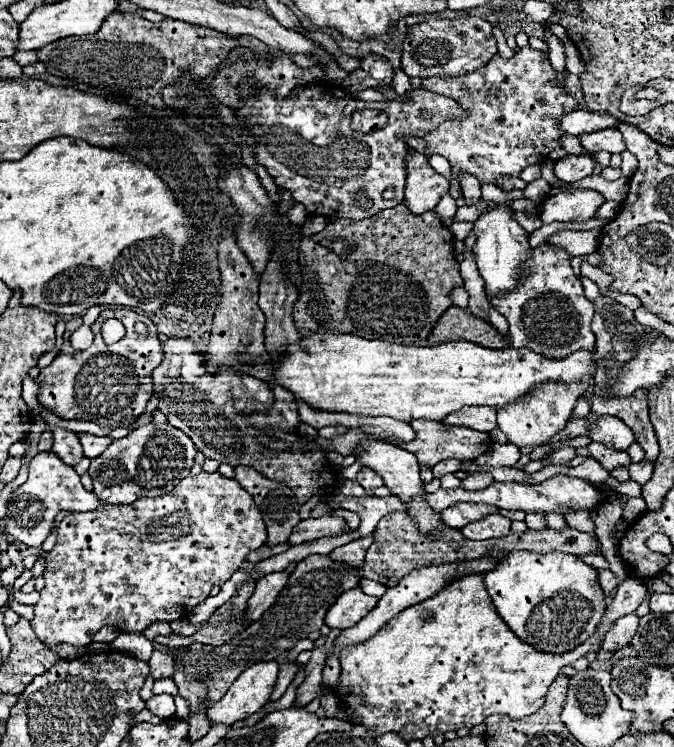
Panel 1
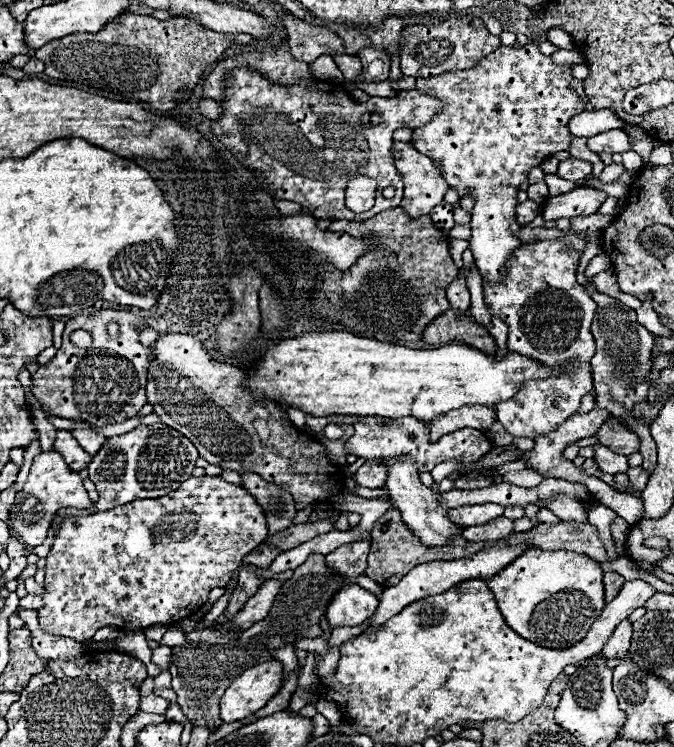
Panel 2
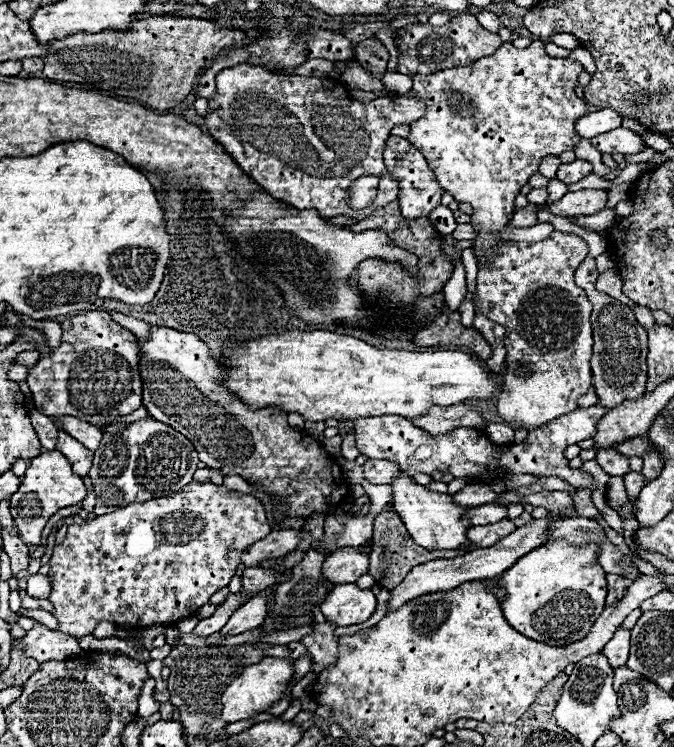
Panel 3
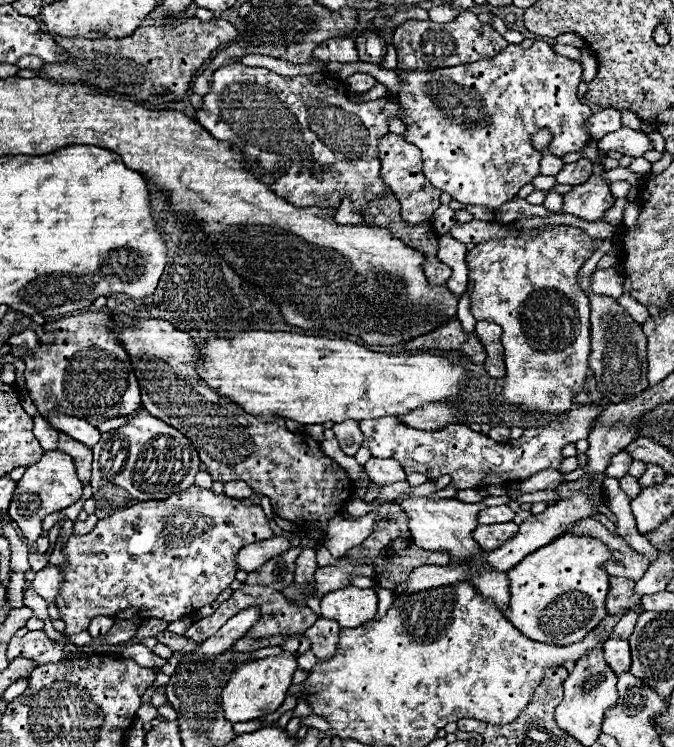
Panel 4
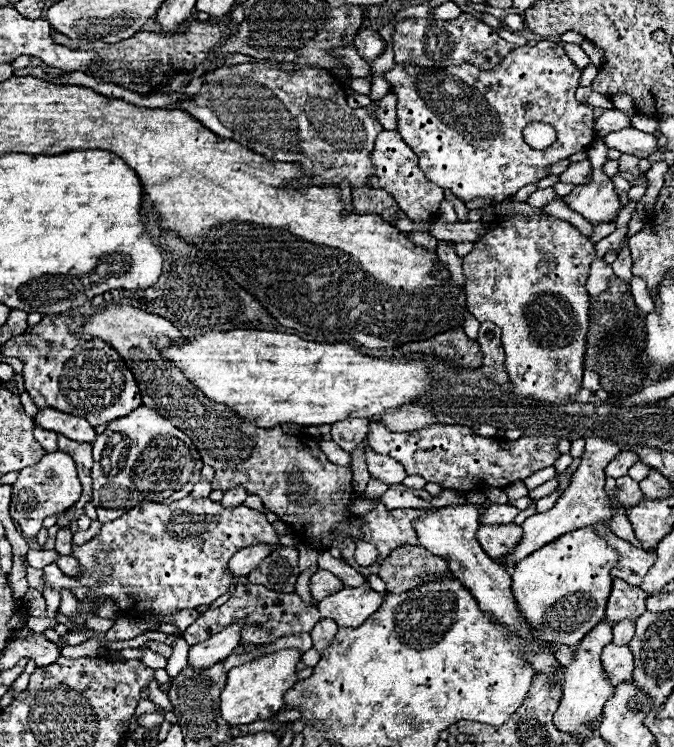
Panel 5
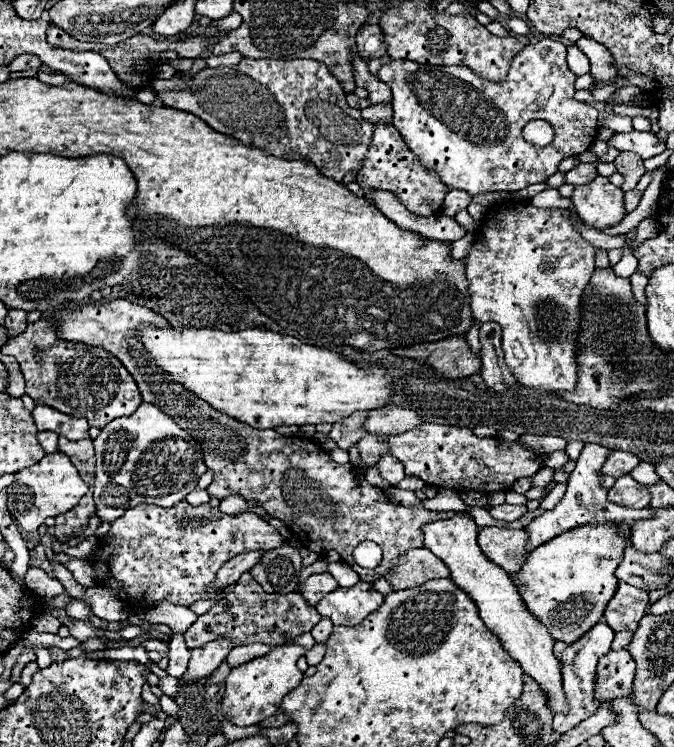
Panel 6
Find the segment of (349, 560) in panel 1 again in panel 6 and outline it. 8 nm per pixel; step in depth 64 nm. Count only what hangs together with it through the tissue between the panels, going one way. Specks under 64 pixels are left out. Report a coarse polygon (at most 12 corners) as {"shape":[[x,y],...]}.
{"shape":[[328,572],[306,578],[298,592],[314,606],[338,588]]}

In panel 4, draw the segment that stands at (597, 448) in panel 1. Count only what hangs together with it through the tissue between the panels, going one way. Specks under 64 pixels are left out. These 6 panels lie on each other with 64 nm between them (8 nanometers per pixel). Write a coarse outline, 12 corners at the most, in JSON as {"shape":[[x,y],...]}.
{"shape":[[626,452],[610,458],[608,478],[622,478],[634,458]]}

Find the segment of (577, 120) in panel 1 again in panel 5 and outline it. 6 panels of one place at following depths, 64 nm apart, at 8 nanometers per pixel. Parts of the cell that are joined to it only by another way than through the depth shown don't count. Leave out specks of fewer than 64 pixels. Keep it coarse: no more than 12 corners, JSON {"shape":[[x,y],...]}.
{"shape":[[606,110],[594,124],[598,138],[630,128],[620,110]]}

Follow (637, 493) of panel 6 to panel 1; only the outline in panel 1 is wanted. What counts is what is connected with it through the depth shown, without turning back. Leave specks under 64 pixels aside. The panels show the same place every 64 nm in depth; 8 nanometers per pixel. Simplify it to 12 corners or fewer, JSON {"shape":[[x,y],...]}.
{"shape":[[648,462],[628,466],[630,480],[642,486],[652,476]]}

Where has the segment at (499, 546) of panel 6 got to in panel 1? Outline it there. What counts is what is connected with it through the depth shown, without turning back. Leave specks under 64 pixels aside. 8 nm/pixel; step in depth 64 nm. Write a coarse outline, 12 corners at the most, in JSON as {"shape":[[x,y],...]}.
{"shape":[[490,514],[462,528],[470,540],[504,538],[512,520]]}

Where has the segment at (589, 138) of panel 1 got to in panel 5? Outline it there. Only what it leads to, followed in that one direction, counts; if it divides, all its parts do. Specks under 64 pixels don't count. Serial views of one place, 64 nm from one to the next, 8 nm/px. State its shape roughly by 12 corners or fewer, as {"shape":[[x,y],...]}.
{"shape":[[624,128],[604,136],[608,148],[638,158],[658,152],[654,134]]}

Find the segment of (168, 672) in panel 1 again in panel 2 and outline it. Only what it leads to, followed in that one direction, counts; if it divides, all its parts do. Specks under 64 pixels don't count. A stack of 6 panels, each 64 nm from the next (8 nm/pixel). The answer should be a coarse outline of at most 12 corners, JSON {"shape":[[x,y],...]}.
{"shape":[[170,646],[152,650],[152,662],[168,670]]}

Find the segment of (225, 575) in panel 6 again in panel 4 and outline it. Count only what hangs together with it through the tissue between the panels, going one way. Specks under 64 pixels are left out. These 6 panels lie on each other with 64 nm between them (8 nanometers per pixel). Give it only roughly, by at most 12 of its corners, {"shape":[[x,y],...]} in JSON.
{"shape":[[282,536],[248,544],[236,554],[244,572],[258,570],[288,548]]}

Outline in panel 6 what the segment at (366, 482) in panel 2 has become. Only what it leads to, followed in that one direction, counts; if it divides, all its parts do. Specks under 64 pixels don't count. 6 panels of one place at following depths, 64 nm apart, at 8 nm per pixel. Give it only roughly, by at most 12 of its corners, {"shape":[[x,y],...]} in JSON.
{"shape":[[392,456],[376,462],[380,476],[392,486],[406,474],[404,466]]}

